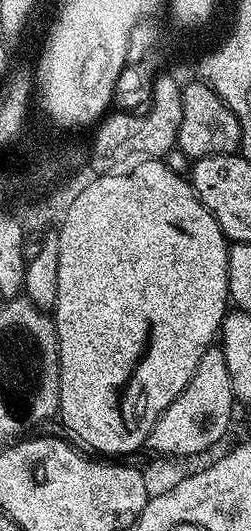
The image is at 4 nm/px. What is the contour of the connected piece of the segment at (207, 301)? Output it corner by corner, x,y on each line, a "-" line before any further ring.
145,159
137,162
129,175
120,173
100,173
93,183
85,182
81,192
74,199
68,212
59,220
58,230
58,297
54,308
56,324
56,341
60,345
60,409
59,422
64,422
82,442
93,447
104,457
124,457
131,451
145,446
148,435
158,417
186,389
194,369
198,369
198,361
202,361
202,353
213,346
220,334
220,326
224,324
224,316
230,310
228,297
228,249
229,240
225,239
218,221
202,205
202,201
194,193
191,182
185,176
166,169
159,159

